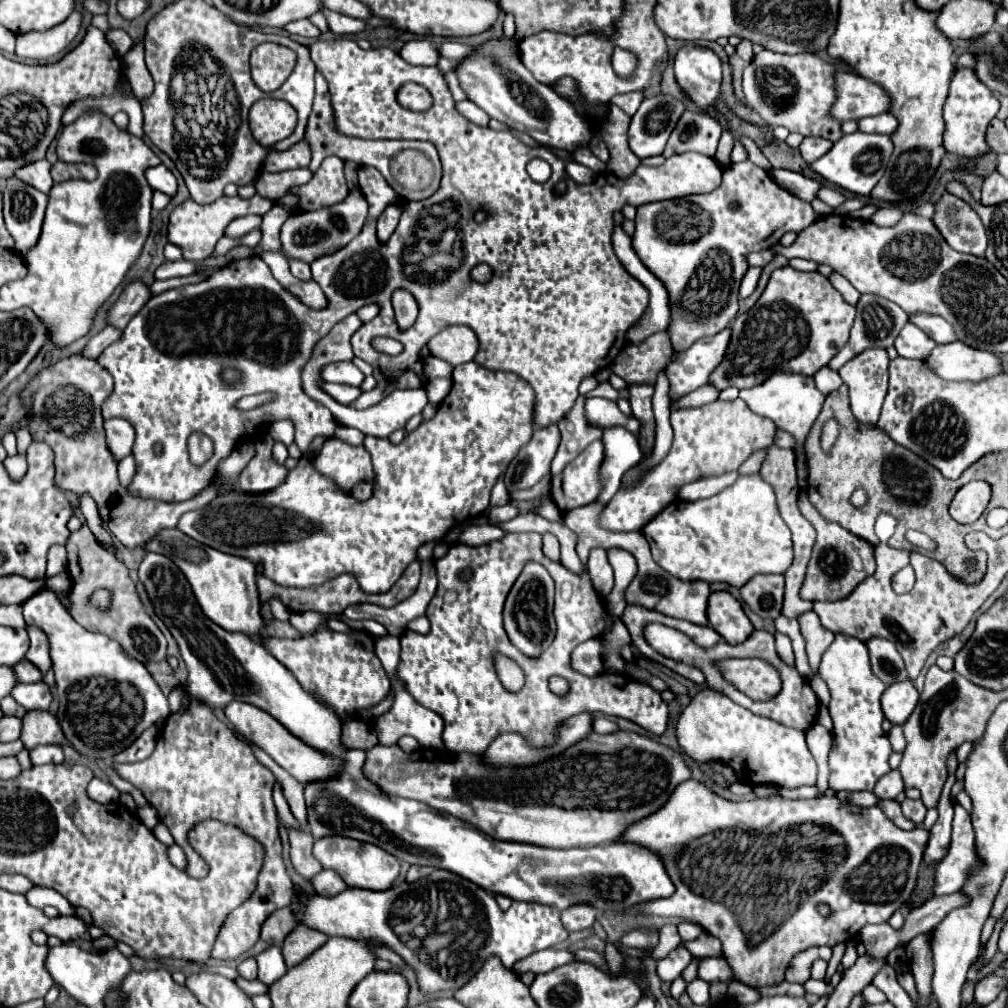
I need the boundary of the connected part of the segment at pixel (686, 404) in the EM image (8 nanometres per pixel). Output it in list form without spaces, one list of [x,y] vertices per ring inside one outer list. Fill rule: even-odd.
[[[705,384],[672,404],[670,409],[699,407],[718,399],[719,392],[710,384]]]

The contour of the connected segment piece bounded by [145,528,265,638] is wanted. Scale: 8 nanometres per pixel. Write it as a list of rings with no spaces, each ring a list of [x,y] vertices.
[[[167,528],[167,530],[157,532],[145,544],[145,552],[163,554],[181,568],[181,572],[187,576],[187,580],[193,588],[193,594],[195,594],[203,614],[207,614],[207,618],[213,618],[215,624],[219,624],[225,630],[243,632],[243,634],[249,634],[255,638],[263,634],[265,622],[259,614],[261,602],[259,602],[259,594],[257,594],[257,570],[249,560],[221,554],[221,552],[189,538],[187,534],[183,534],[177,528]]]

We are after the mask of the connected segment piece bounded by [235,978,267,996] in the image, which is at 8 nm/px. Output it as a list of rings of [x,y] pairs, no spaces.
[[[235,978],[235,984],[237,984],[239,988],[243,988],[249,996],[253,996],[253,994],[265,994],[265,992],[267,992],[267,986],[263,986],[259,980],[247,982],[247,980],[243,980],[243,978]]]

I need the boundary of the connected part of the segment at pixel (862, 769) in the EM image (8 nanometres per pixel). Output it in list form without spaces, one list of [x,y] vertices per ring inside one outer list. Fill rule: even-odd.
[[[835,634],[835,640],[825,650],[817,674],[825,680],[831,692],[829,714],[833,718],[833,732],[837,736],[837,748],[829,754],[829,788],[835,792],[859,792],[873,790],[875,782],[891,770],[889,756],[893,754],[891,742],[883,732],[883,710],[879,698],[887,688],[881,680],[871,672],[867,646],[847,634]]]

